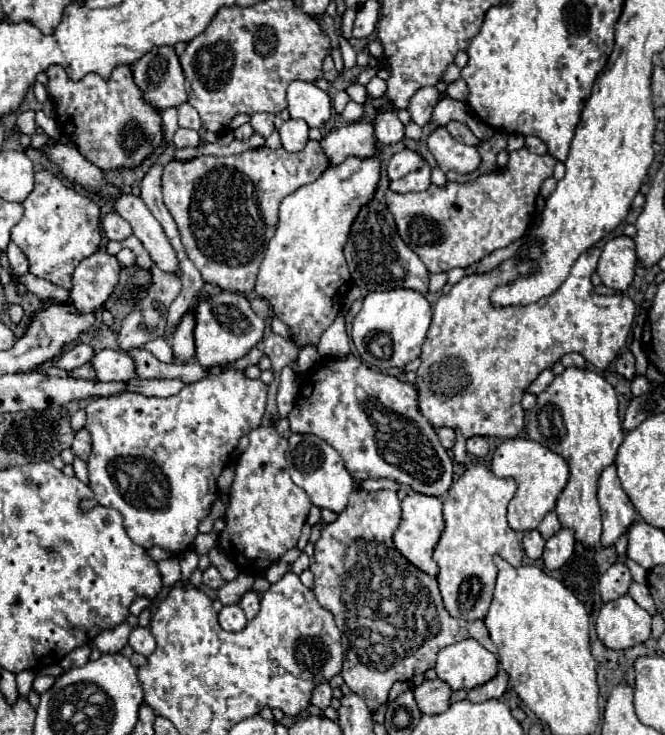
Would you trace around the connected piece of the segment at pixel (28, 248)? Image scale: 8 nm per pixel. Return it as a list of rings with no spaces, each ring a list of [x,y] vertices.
[[[38,171],[36,185],[24,201],[24,217],[12,229],[12,241],[26,253],[30,273],[68,289],[76,265],[98,251],[100,209],[90,197],[66,187],[50,171]]]

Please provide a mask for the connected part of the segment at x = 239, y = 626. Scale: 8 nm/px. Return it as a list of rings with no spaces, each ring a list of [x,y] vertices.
[[[226,605],[222,611],[220,611],[220,625],[222,629],[226,631],[242,631],[246,627],[248,619],[244,617],[244,611],[238,607],[238,605]]]

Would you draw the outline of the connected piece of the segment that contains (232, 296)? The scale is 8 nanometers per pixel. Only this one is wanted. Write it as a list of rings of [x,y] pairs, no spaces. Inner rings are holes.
[[[222,291],[196,309],[196,357],[202,367],[228,365],[242,359],[264,335],[264,321],[250,309],[250,301],[242,293]]]

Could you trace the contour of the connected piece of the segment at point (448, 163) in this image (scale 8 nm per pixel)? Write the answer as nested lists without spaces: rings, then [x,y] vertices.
[[[438,127],[428,137],[428,149],[444,173],[456,171],[456,173],[466,175],[480,167],[478,149],[452,139],[452,135],[448,135],[446,127]]]

